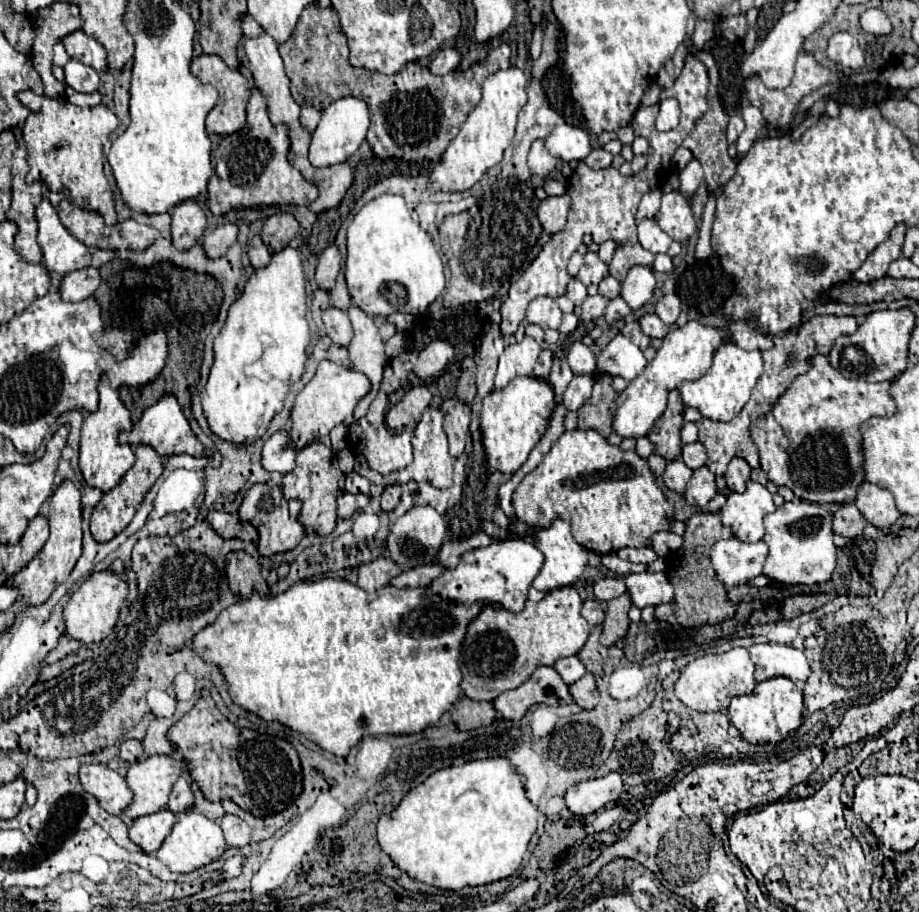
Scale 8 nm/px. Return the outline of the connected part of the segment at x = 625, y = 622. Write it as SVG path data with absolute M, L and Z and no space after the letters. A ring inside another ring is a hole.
M627 593L617 597L617 599L611 599L607 603L603 633L601 633L601 645L603 647L611 647L611 645L621 643L621 639L625 637L625 633L629 629L629 617L627 617L629 609L631 609L631 599Z

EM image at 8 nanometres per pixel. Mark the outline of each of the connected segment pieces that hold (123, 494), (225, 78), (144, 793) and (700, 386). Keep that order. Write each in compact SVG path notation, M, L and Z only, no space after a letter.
M137 445L135 449L135 463L133 467L123 475L121 483L117 483L117 487L113 487L113 491L107 491L103 495L103 499L95 505L93 515L91 515L91 533L97 541L109 541L113 539L119 531L123 531L129 521L133 519L137 507L141 505L145 493L149 491L149 487L159 479L159 475L163 473L163 461L159 457L159 453L151 447L151 445Z
M203 53L201 57L197 57L193 61L191 69L203 83L211 83L219 91L219 103L207 115L207 131L209 133L219 133L219 135L229 135L233 131L239 131L245 125L245 107L247 107L247 101L251 97L249 79L245 75L241 75L239 71L229 69L219 55L205 55Z
M157 755L145 761L131 763L125 781L133 791L133 803L123 811L123 815L129 819L137 819L161 811L167 805L169 791L183 769L183 761L173 765L171 757L167 755Z
M721 345L713 353L711 369L701 379L691 381L691 383L683 383L679 387L679 395L681 395L681 401L685 407L697 409L703 418L727 423L733 417L737 417L739 411L743 409L743 405L749 401L751 389L755 387L761 373L763 373L761 351L757 351L757 349L745 351L735 345Z

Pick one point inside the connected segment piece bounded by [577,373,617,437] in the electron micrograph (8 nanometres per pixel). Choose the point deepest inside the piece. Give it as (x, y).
(594, 414)

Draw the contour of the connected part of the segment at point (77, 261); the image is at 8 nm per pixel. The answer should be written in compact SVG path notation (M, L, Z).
M43 199L39 203L35 217L39 223L37 241L43 249L43 261L47 271L63 277L71 271L91 265L89 249L67 231L49 199Z

